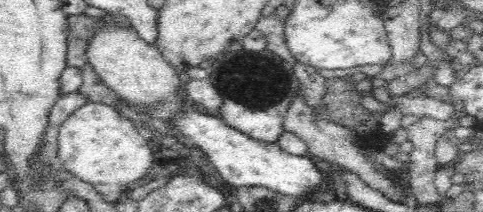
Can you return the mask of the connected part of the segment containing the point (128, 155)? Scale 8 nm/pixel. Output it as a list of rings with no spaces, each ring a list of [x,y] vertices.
[[[88,102],[64,120],[57,132],[57,163],[74,177],[96,185],[135,186],[153,165],[153,151],[137,124],[112,106]]]

